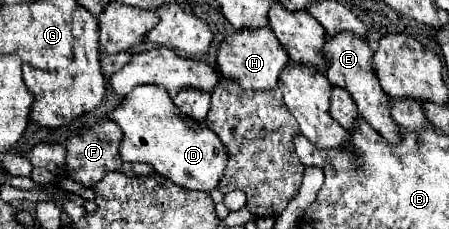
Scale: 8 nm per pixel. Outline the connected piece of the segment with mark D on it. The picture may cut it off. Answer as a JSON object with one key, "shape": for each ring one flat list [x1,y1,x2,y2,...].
{"shape":[[154,85,136,87,110,113,110,119,116,121,124,133,120,143,120,155,124,161,148,163,156,173,186,189,212,191,218,187,228,163,228,151,224,143,218,141,218,135,206,125,200,129,200,123,188,115,182,115,182,111,174,107,166,89]]}

